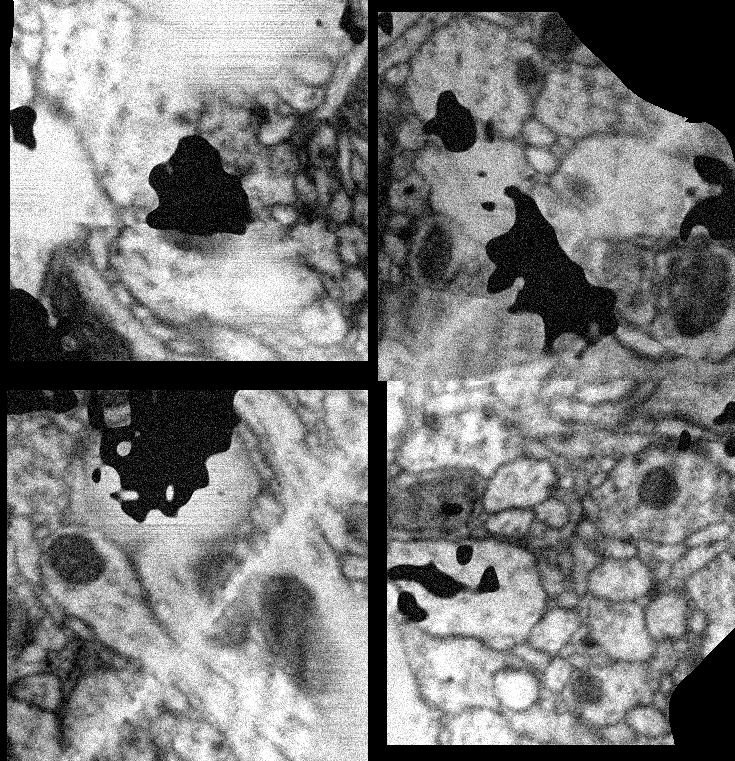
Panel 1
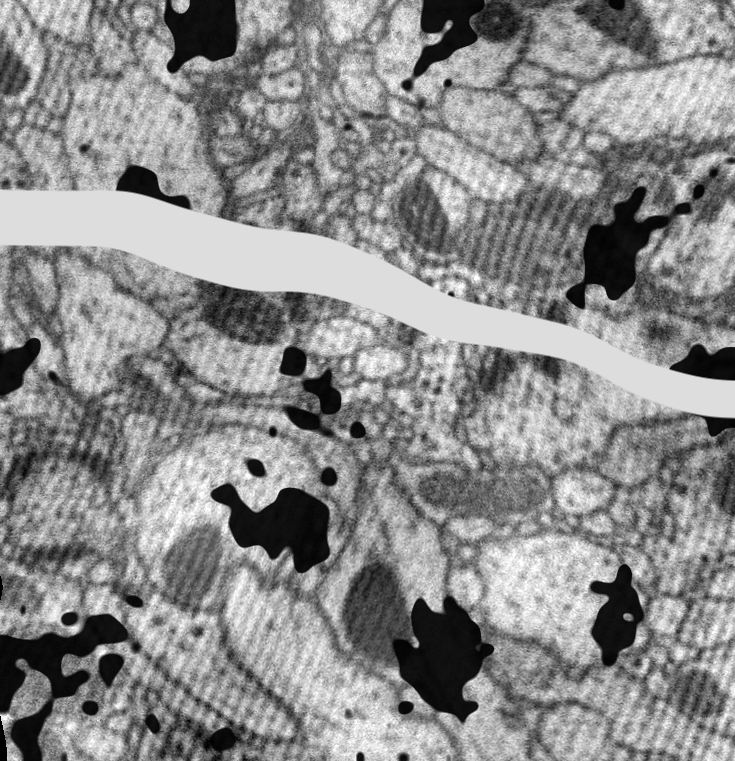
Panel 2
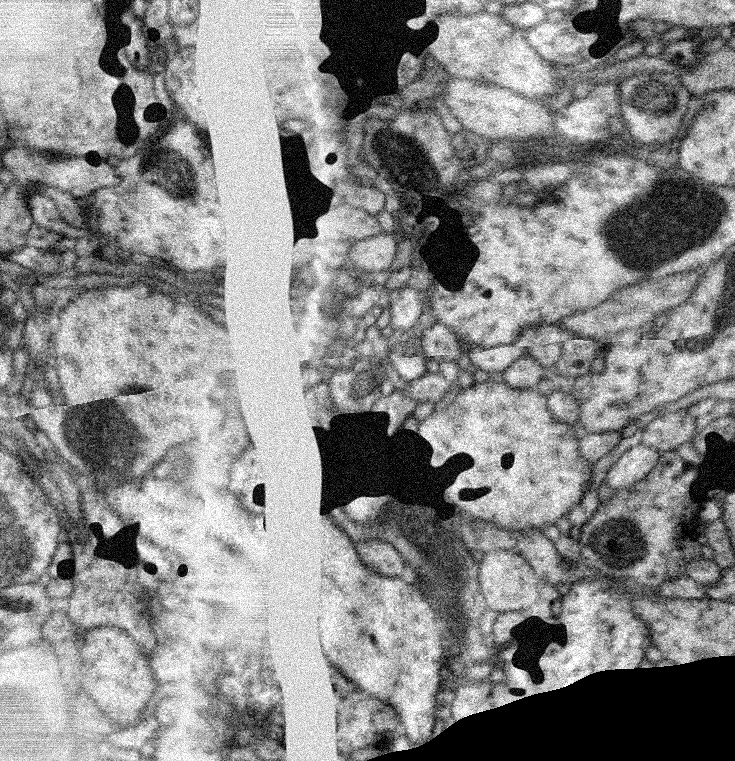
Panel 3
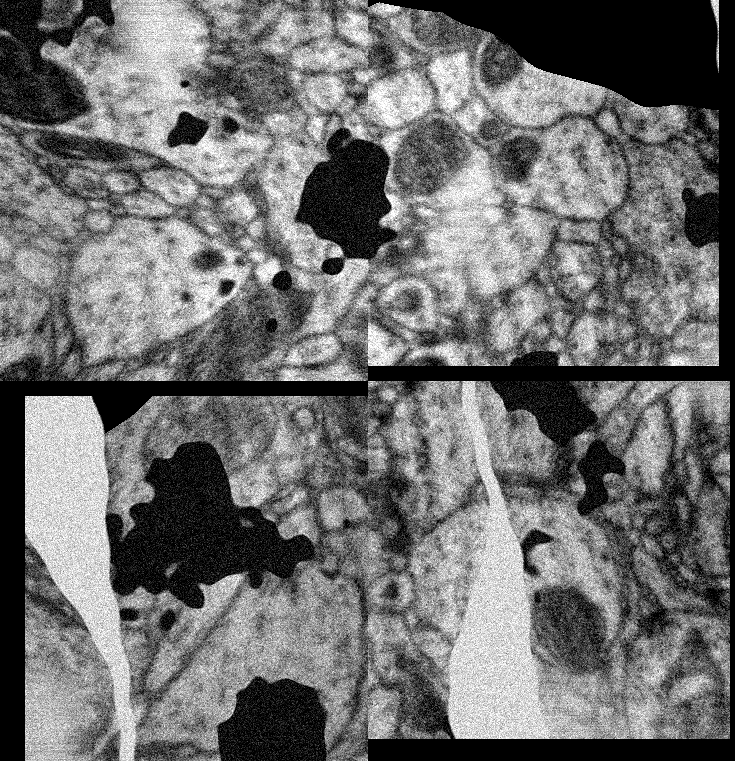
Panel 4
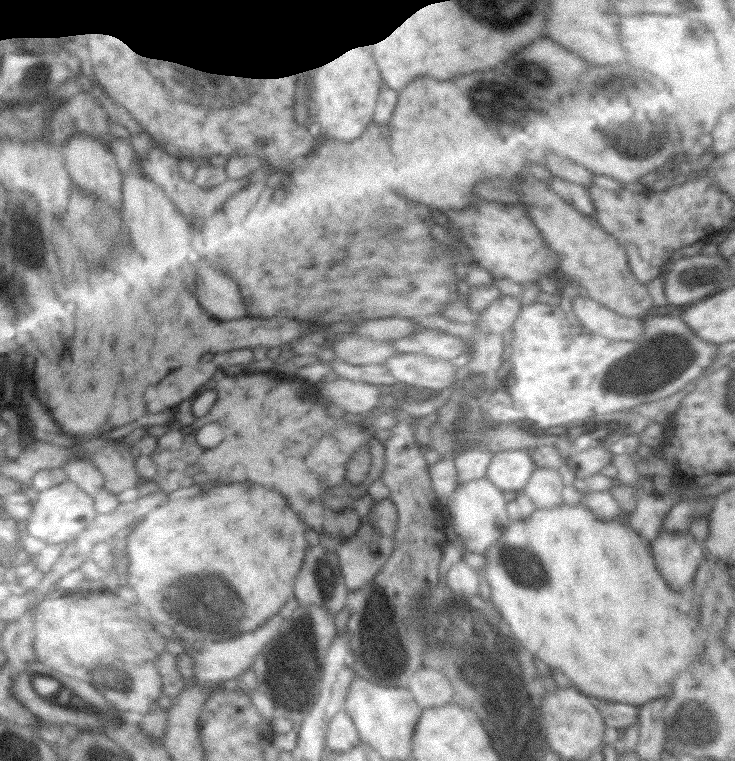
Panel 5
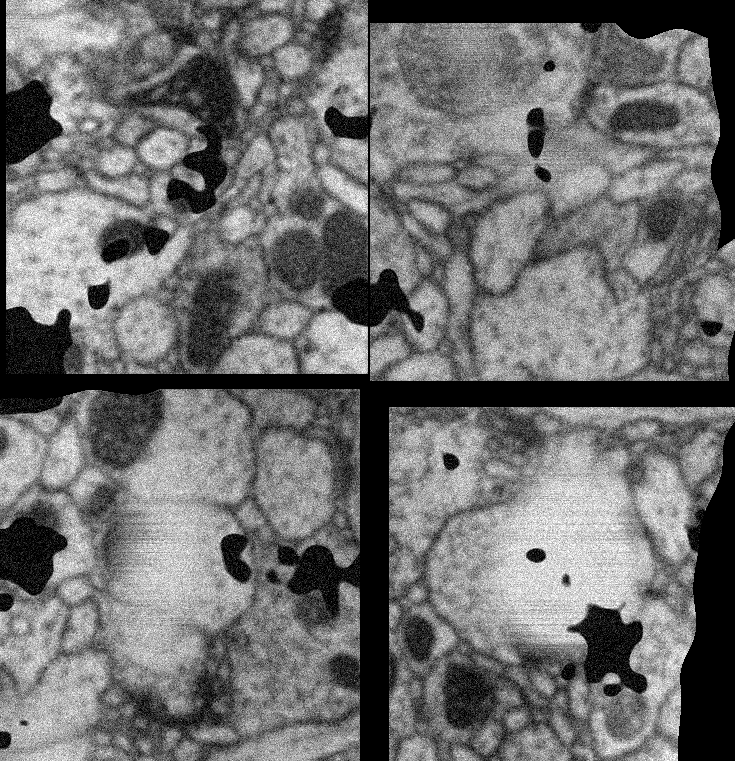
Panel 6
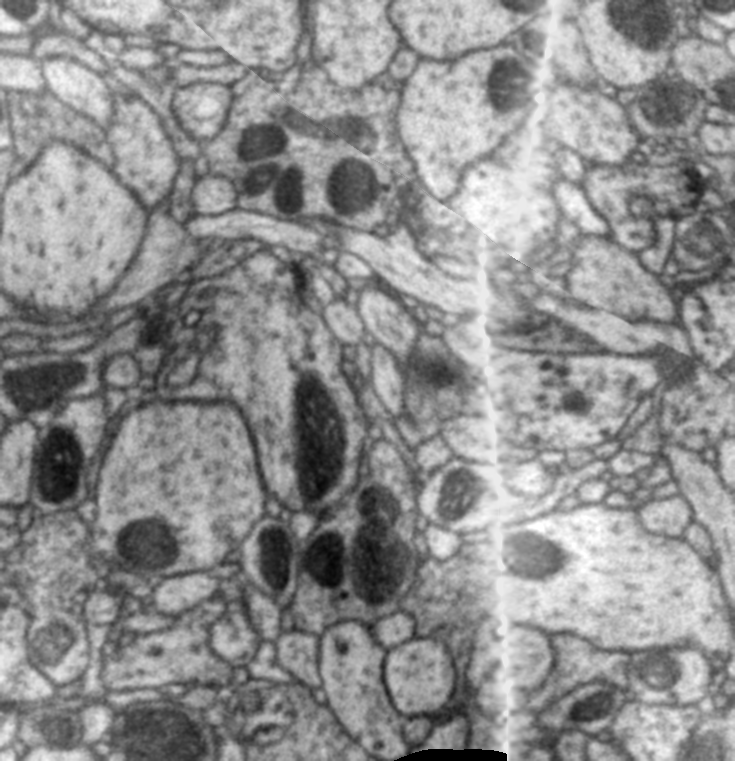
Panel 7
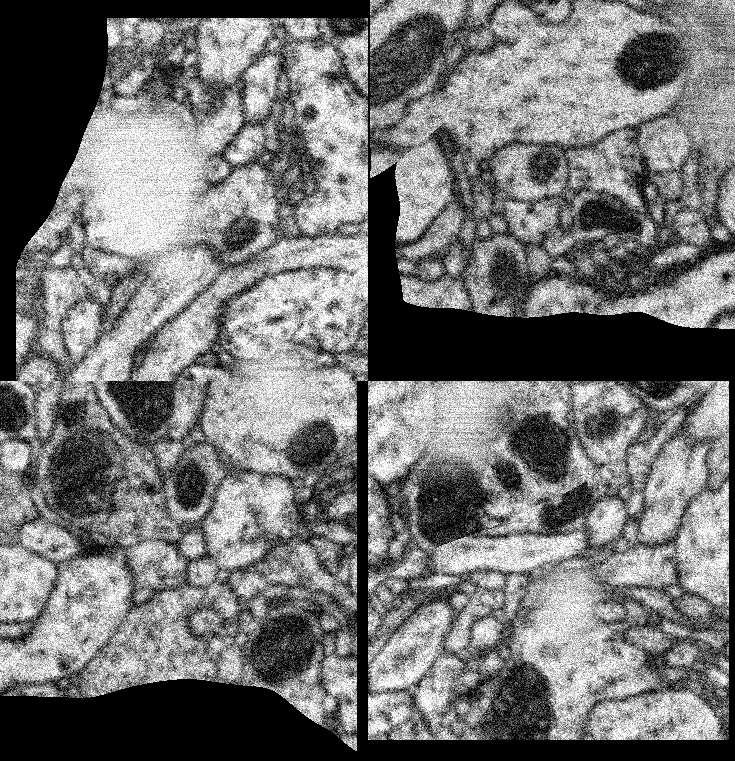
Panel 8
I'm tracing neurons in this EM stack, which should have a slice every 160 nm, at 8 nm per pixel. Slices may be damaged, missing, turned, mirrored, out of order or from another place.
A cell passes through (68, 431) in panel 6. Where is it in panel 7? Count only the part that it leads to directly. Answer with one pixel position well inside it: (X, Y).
(574, 66)

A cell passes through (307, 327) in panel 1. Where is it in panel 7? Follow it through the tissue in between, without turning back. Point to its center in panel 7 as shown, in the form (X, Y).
(345, 322)

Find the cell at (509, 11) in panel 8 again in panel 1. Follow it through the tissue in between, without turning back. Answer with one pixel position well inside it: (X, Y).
(604, 628)

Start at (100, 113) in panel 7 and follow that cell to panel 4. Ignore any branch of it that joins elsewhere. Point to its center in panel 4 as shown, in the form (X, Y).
(341, 504)

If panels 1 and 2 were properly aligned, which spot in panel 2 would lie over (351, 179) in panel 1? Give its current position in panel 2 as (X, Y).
(340, 179)

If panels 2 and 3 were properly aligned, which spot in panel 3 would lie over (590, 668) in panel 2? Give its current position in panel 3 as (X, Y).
(511, 520)

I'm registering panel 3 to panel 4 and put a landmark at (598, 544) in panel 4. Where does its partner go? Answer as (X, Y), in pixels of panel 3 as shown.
(67, 346)

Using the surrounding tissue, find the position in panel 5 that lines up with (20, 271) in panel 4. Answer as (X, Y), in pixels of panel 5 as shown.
(700, 577)

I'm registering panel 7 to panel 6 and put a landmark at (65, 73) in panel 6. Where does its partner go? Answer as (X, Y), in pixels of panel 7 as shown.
(588, 385)

